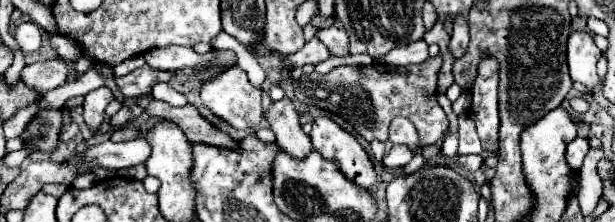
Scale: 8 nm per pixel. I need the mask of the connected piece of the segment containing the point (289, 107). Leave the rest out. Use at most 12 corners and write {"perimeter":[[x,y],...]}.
{"perimeter":[[290,99],[274,101],[266,121],[294,159],[314,149]]}

